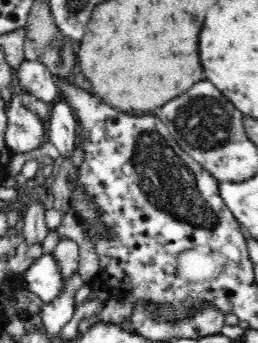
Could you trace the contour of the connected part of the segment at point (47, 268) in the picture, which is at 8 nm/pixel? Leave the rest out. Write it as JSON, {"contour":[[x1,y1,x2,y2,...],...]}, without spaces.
{"contour":[[52,253,42,254,28,269,27,277,23,283,32,293,35,293,43,303,50,303,58,294,64,284,57,259]]}

